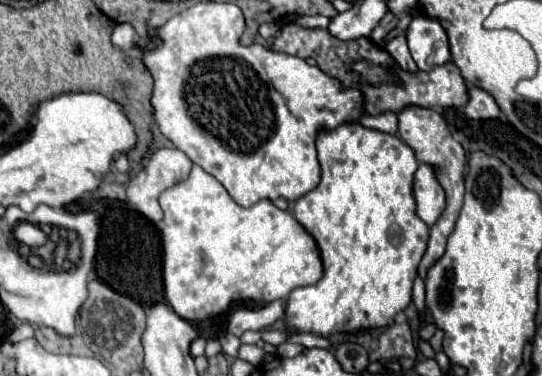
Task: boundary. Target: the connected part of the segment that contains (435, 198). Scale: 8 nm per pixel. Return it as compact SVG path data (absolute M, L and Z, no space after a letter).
M420 163L414 173L414 199L418 205L418 217L432 227L446 207L446 195L436 179L436 167Z

